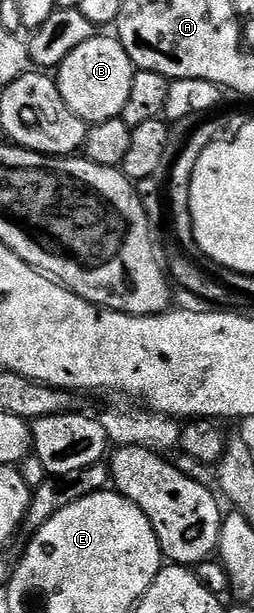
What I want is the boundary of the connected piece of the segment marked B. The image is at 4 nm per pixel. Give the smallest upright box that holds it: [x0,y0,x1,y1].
[54,35,136,126]

